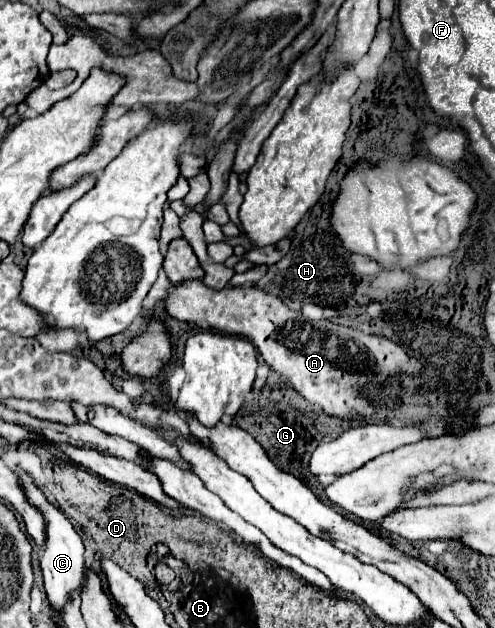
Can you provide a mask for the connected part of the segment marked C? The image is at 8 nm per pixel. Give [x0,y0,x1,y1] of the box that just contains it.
[16,469,84,611]

